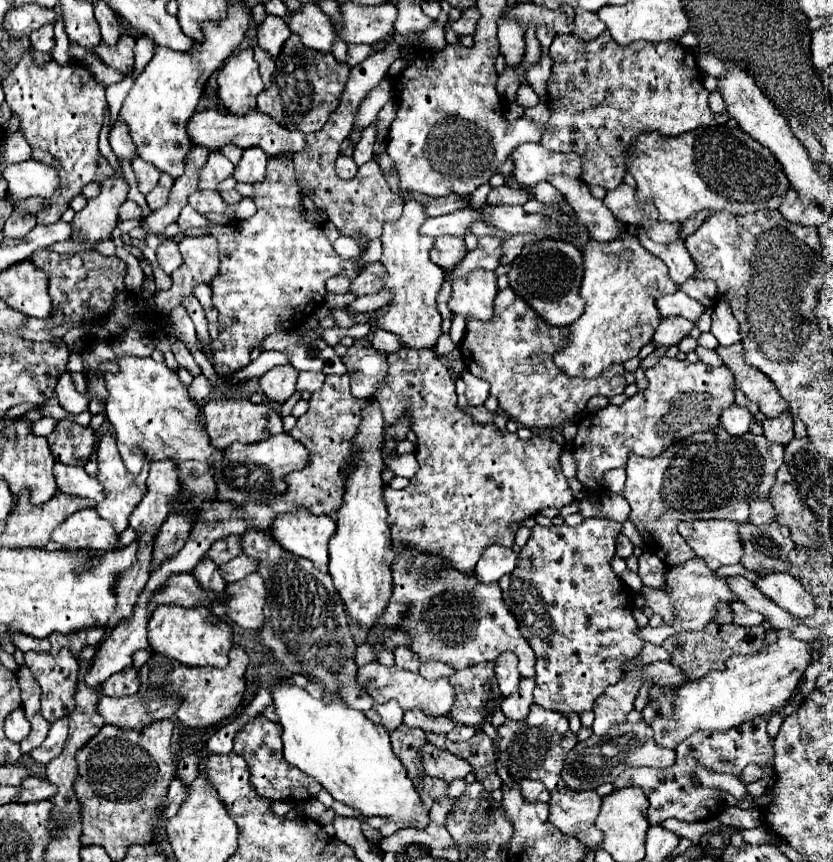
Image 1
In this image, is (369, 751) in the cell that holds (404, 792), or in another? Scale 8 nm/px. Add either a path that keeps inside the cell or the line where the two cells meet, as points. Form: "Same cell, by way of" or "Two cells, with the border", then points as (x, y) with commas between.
Same cell, by way of (387, 774)

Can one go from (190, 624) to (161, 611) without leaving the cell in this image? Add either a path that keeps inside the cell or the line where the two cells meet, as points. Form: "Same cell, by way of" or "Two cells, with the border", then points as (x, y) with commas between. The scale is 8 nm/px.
Same cell, by way of (176, 616)

